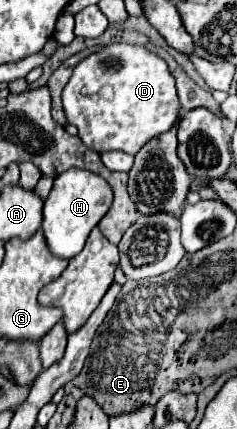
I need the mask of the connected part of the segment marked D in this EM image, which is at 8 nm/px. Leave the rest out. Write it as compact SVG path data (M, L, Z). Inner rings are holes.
M109 44L101 50L83 58L71 74L63 90L63 108L69 124L77 126L83 144L95 152L123 150L127 154L137 154L151 138L171 130L181 118L181 104L175 90L175 78L171 76L167 62L153 50L137 44Z

